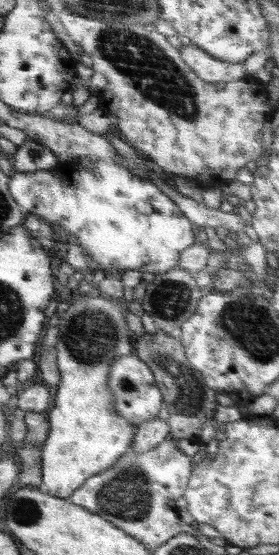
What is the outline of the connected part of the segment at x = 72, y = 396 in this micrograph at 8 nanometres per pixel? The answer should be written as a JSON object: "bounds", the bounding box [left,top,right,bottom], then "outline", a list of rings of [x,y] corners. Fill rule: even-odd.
{"bounds":[40,269,142,499],"outline":[[[135,269],[125,270],[122,277],[124,293],[119,301],[107,301],[107,297],[97,292],[77,297],[69,308],[63,312],[59,323],[57,335],[57,365],[61,381],[59,387],[53,390],[55,400],[53,409],[49,411],[49,435],[41,447],[41,473],[42,483],[40,491],[61,499],[68,499],[93,475],[109,469],[117,458],[121,457],[132,445],[137,425],[129,422],[125,416],[115,410],[115,396],[109,388],[109,369],[117,357],[133,353],[133,339],[127,329],[127,313],[129,303],[133,299],[134,288],[142,280],[141,271]]]}

